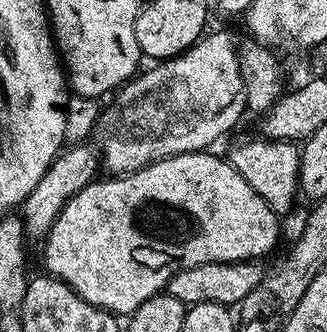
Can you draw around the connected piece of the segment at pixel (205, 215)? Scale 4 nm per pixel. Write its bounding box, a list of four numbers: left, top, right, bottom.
[42,150,279,314]

